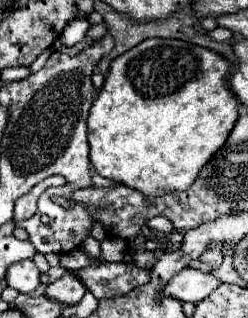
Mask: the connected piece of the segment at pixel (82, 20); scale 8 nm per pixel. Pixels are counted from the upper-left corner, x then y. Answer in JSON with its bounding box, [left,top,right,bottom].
[61,17,91,47]

